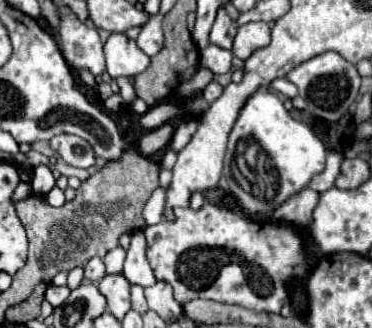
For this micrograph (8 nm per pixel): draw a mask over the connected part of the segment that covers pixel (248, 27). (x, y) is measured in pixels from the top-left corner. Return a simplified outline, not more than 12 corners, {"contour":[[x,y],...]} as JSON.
{"contour":[[266,22],[238,28],[232,52],[246,60],[254,50],[270,44]]}

